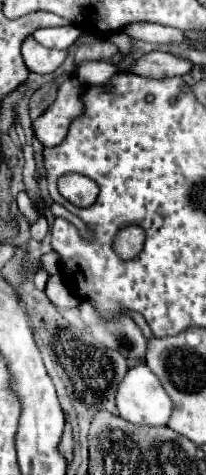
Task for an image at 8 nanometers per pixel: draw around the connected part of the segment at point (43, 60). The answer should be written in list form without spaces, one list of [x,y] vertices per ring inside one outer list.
[[[27,37],[21,45],[21,55],[29,71],[35,73],[53,73],[67,59],[67,49],[47,49],[39,45],[33,37]]]

